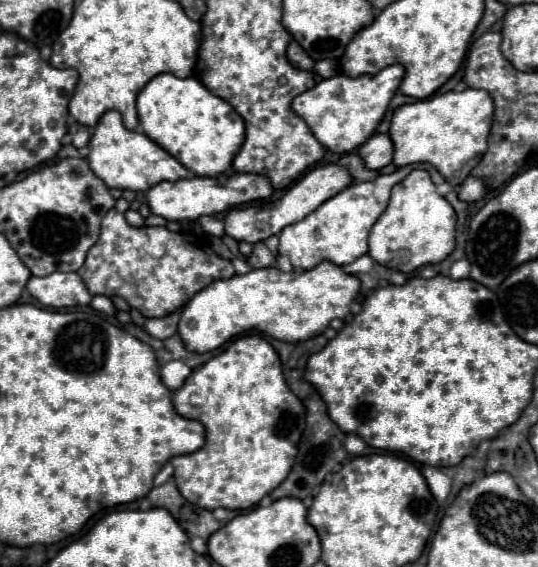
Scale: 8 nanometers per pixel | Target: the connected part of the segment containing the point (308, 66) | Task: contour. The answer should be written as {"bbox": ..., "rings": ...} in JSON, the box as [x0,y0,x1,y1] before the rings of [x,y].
{"bbox":[288,40,314,70],"rings":[[[294,40],[288,46],[288,60],[290,60],[292,66],[296,66],[300,70],[312,70],[314,68],[314,60]]]}

